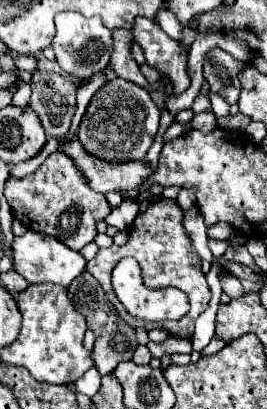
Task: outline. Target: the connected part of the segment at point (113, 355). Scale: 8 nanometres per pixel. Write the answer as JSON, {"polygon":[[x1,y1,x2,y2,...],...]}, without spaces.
{"polygon":[[85,270,85,274,81,274,81,278,75,278,71,282,69,290,69,300,73,302,73,306,87,318,87,328,93,330,95,334,95,366,99,370,99,374,111,374,119,362,123,360,131,360,135,348,137,348,137,340,135,340,135,330,131,330,113,310,113,306,109,304,109,300,105,298,105,292,101,286,97,286,97,280]]}

